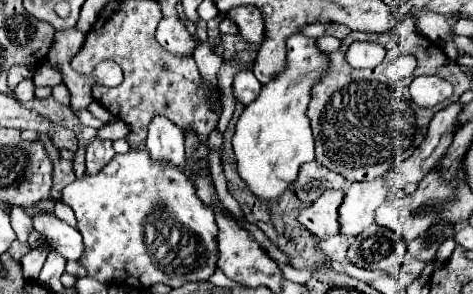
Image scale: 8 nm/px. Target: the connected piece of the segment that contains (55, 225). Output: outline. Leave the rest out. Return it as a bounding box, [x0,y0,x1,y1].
[25,207,85,261]

